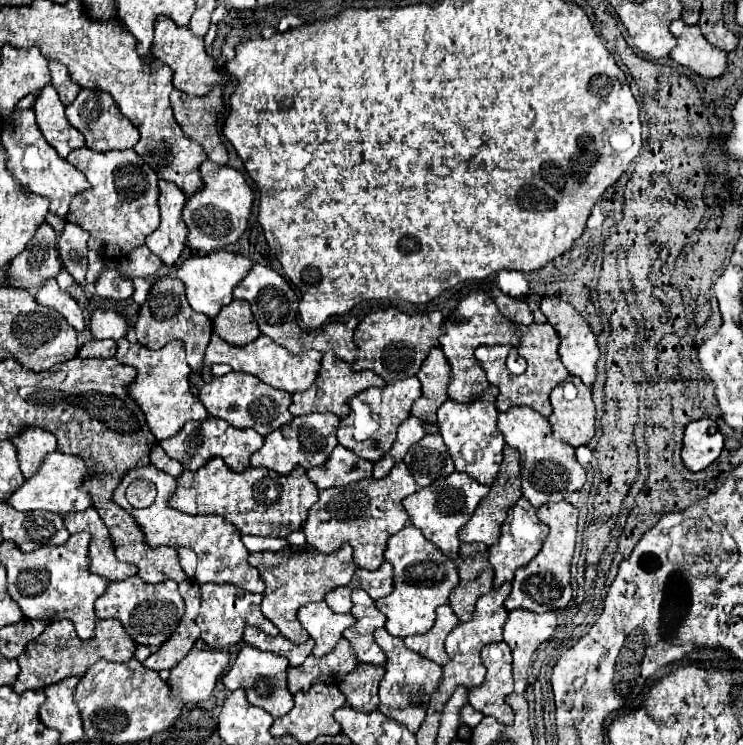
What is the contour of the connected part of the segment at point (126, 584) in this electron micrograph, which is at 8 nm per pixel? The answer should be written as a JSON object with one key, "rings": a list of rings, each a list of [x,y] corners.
{"rings":[[[128,577],[126,581],[108,585],[108,591],[96,601],[96,615],[100,619],[118,619],[134,641],[160,647],[174,633],[174,627],[178,627],[184,615],[184,603],[174,581],[148,585],[140,577]]]}

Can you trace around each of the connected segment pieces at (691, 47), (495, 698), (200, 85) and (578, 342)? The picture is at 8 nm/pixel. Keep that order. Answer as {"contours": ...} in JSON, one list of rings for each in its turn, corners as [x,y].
{"contours":[[[[676,19],[670,23],[670,33],[678,41],[670,53],[672,61],[706,79],[716,79],[726,71],[726,51],[710,45],[698,25],[686,25]]],[[[500,641],[486,645],[482,649],[482,663],[486,665],[488,673],[480,687],[474,687],[468,693],[468,701],[484,716],[494,717],[504,725],[514,721],[512,707],[504,701],[512,689],[512,653],[510,647]]],[[[160,17],[156,21],[156,37],[154,37],[154,57],[168,65],[174,71],[174,87],[186,95],[206,95],[214,85],[228,85],[230,77],[222,75],[216,67],[216,61],[206,53],[204,39],[194,35],[188,27],[178,27],[170,23],[168,17]]],[[[544,299],[540,303],[540,309],[548,317],[548,323],[556,329],[556,333],[560,337],[560,355],[562,355],[564,367],[572,375],[578,375],[586,385],[592,385],[596,381],[596,363],[600,357],[600,349],[598,349],[596,335],[592,333],[586,319],[570,303],[560,301],[560,299]]]]}

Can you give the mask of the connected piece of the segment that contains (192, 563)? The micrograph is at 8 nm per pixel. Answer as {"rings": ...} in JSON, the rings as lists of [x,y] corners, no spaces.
{"rings":[[[178,547],[178,555],[180,555],[180,565],[184,569],[184,573],[194,579],[194,571],[196,571],[198,564],[198,556],[194,555],[190,549],[186,547]]]}

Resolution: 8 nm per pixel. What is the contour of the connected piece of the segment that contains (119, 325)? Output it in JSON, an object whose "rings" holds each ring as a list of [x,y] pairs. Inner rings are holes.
{"rings":[[[94,311],[90,317],[90,331],[94,339],[122,339],[128,333],[126,319],[116,311]]]}

